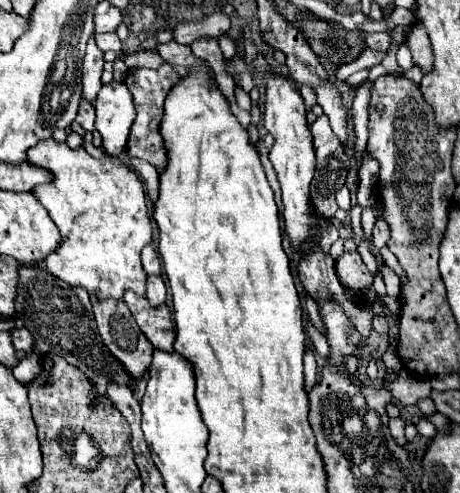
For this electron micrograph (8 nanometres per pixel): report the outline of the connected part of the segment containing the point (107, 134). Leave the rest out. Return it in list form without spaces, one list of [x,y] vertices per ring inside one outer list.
[[[123,82],[103,84],[95,100],[95,130],[103,136],[103,148],[111,156],[125,152],[131,124],[135,120],[133,98]]]

